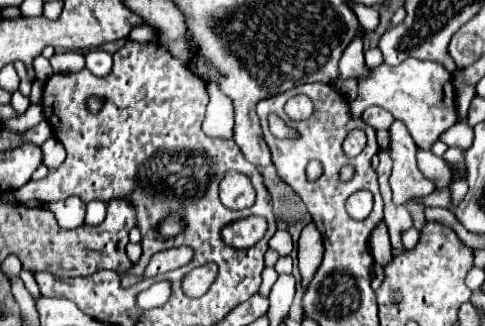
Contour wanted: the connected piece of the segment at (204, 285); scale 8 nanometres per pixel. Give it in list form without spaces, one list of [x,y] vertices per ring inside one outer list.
[[[204,264],[202,268],[194,268],[182,281],[182,290],[190,298],[199,298],[208,292],[218,272],[216,264]]]

